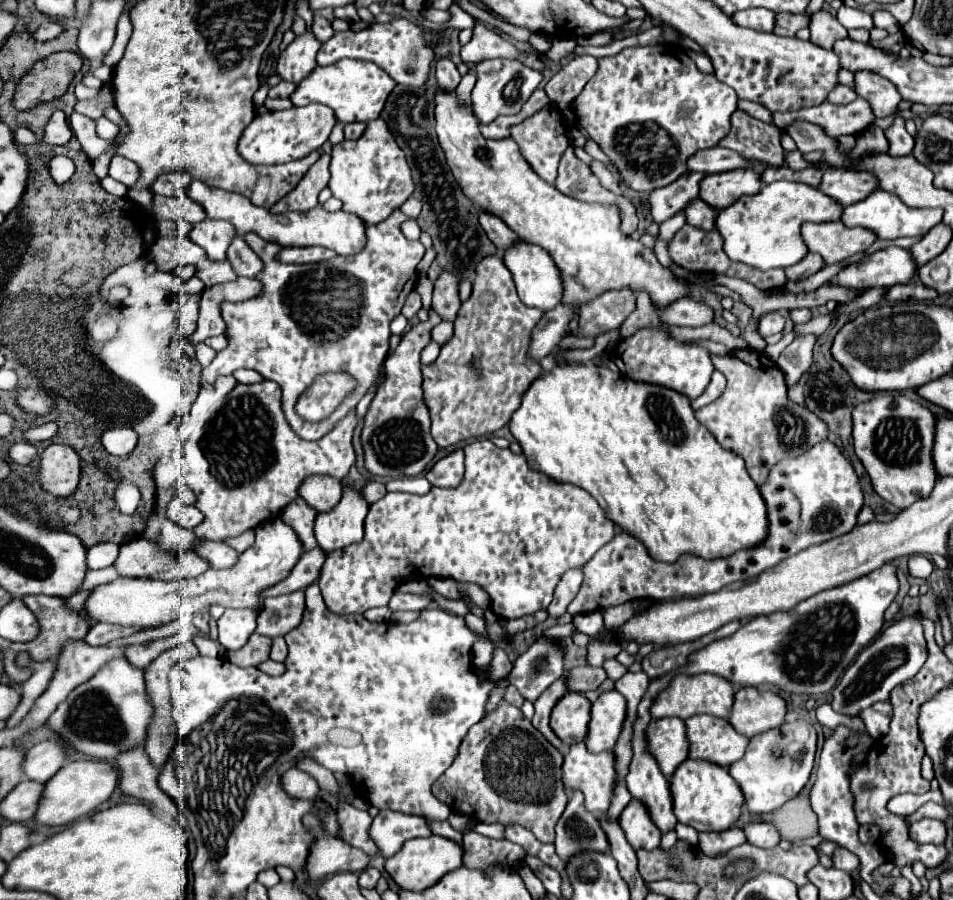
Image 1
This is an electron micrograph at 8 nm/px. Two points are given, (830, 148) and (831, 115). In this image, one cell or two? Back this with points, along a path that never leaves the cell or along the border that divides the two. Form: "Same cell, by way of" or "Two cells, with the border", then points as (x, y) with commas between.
Two cells, with the border (784, 130), (791, 123), (806, 121), (814, 124), (814, 126), (822, 127), (822, 130), (825, 130), (827, 135), (836, 139)

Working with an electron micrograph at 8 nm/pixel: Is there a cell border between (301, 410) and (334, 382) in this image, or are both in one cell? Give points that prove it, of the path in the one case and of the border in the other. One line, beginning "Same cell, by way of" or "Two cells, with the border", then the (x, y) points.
Same cell, by way of (302, 408), (325, 377)

